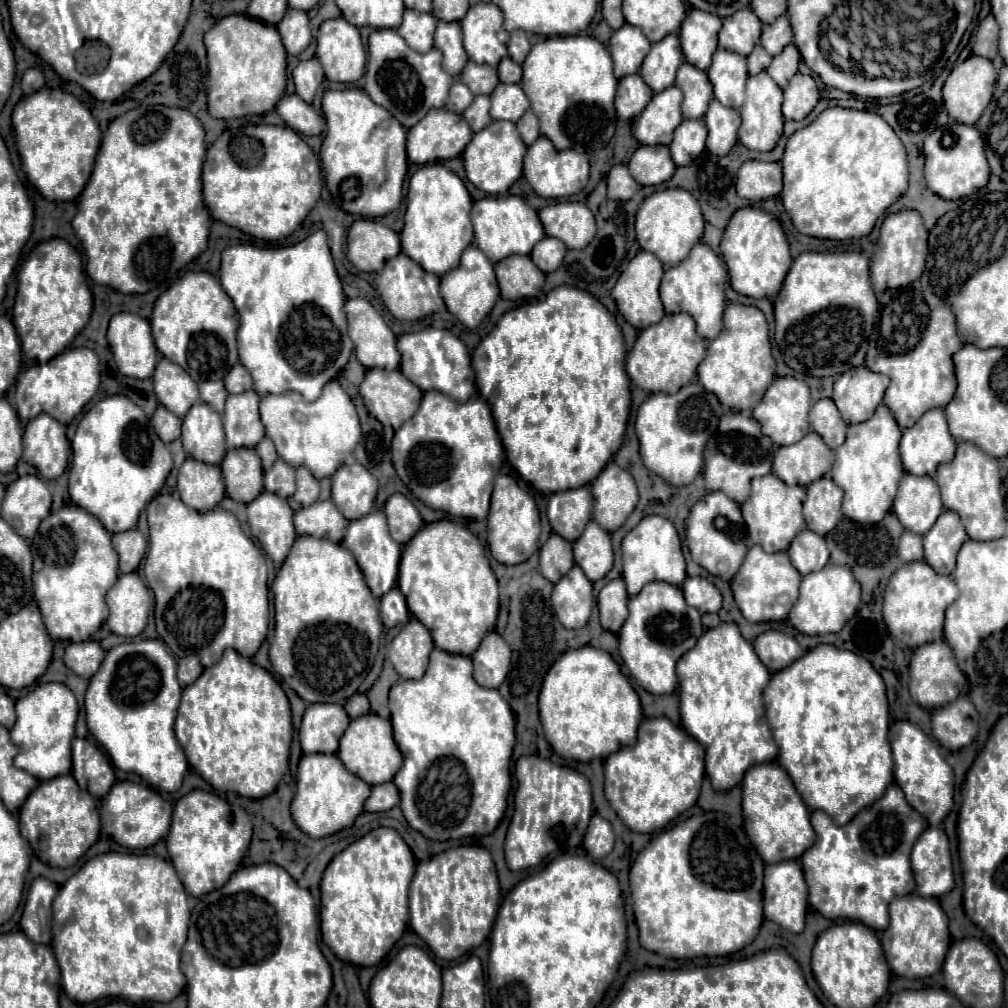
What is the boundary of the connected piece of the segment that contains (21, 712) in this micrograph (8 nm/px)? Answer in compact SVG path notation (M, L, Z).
M44 683L16 701L16 715L18 719L10 729L12 743L18 749L14 765L26 769L40 781L70 773L70 743L74 737L74 725L78 717L78 703L74 693L64 683Z

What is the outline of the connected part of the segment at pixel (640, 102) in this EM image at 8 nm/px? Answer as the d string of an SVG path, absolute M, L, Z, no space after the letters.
M630 75L622 77L616 91L616 113L620 119L634 119L648 105L652 89L642 81L642 77Z

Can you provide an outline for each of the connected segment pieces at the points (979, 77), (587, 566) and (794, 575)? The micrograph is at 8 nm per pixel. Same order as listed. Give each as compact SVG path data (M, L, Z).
M972 55L964 63L956 65L942 87L942 99L946 105L948 117L954 121L962 121L964 125L974 125L992 99L992 89L994 89L996 77L998 77L998 73L996 73L992 61L978 57L978 55Z
M590 521L574 543L574 561L590 581L602 579L612 569L610 533Z
M752 545L746 553L742 569L732 579L732 593L738 609L750 623L786 619L798 599L798 585L802 575L790 565L788 553L766 553L760 545Z

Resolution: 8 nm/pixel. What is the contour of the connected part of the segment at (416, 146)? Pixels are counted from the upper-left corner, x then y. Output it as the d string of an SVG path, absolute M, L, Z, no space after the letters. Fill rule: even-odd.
M430 109L430 113L426 113L426 117L408 131L408 145L406 145L408 161L426 165L426 163L454 159L462 155L470 139L472 139L472 129L466 125L462 115L452 113L448 109Z

